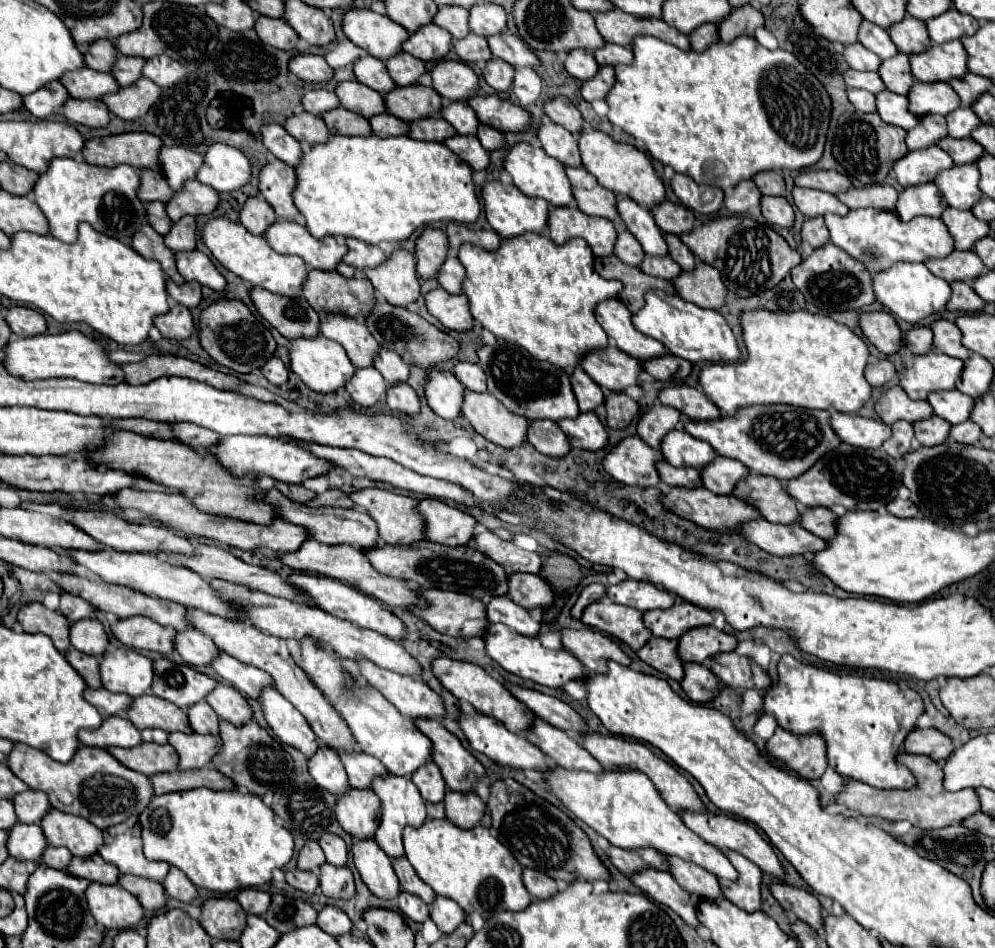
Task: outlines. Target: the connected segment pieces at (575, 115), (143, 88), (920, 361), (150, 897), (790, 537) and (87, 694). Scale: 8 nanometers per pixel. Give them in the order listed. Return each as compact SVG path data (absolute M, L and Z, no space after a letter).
M567 97L547 99L543 105L543 111L553 123L563 125L573 135L579 135L579 131L585 127L581 113L577 111L577 107Z
M143 77L129 87L119 87L117 91L103 95L101 101L107 105L109 113L131 121L131 119L139 119L143 113L147 113L151 103L155 103L155 99L159 99L159 91L161 91L159 85L155 85Z
M931 349L925 355L915 355L913 357L913 365L905 367L905 371L899 377L899 385L903 387L903 391L911 399L927 399L929 391L955 389L955 381L959 379L961 371L963 371L963 361L961 359L955 359L955 357L949 357L949 355L943 355L935 349Z
M119 875L119 885L133 893L145 909L163 909L165 891L163 885L151 879L141 879L137 875Z
M753 519L739 527L741 537L745 537L749 543L761 547L763 551L787 557L787 555L803 555L821 551L825 547L825 541L811 535L809 531L803 531L799 525L779 525L769 523L765 519Z
M85 689L83 697L99 711L101 717L125 715L125 709L131 705L131 697L123 693L113 693L107 689Z

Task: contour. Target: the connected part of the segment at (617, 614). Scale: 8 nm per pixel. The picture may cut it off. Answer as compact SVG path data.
M593 603L585 609L581 621L621 639L633 651L639 651L651 639L651 631L643 623L643 611L635 611L631 607L619 607L615 603Z

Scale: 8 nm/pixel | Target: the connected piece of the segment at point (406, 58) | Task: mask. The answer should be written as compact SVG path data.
M399 51L391 59L385 61L385 67L391 75L391 79L401 87L401 85L411 85L417 83L417 79L427 71L425 63L421 59L415 59L413 55L407 55L405 51Z

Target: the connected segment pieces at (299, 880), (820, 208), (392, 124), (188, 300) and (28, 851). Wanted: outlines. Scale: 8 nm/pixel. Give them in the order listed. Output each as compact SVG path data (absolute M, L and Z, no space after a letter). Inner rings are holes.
M287 869L285 881L303 893L315 893L319 887L319 877L311 871L301 871L301 869Z
M793 187L793 201L805 217L825 215L825 213L837 213L837 215L849 213L849 209L835 195L819 191L819 189Z
M379 113L367 119L369 127L373 131L373 135L377 137L391 137L391 135L407 135L409 125L403 123L401 119L395 119L389 113Z
M167 281L165 287L167 287L167 295L173 301L177 301L177 303L189 307L189 309L197 307L199 301L201 301L201 285L195 283L195 281L189 281L189 283L183 283L183 285Z
M15 823L7 831L7 851L11 857L19 861L35 861L39 863L47 841L43 839L43 831L39 825Z

